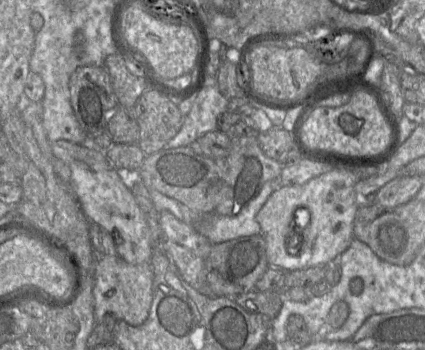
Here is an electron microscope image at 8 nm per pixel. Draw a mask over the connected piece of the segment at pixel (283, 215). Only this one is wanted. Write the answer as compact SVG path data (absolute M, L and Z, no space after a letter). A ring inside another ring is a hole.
M333 169L301 185L277 187L256 216L261 227L260 235L265 240L269 267L294 271L337 261L354 239L354 219L359 208L355 185L359 180L354 170ZM299 208L306 208L309 212L309 224L306 227L298 226Z

